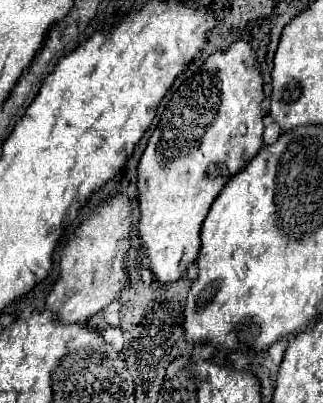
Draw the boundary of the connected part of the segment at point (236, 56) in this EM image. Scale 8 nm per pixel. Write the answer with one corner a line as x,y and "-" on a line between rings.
236,41
232,43
226,51
216,51
212,53
198,69
194,69
184,81
182,85
172,93
170,101
166,103
162,115
160,115
160,123
156,127
156,131
152,133
150,141
148,141
148,147
140,159
140,165
138,165
138,191
140,191
140,225
138,225
138,231
140,231
140,239
142,239
142,249
146,251
146,255
150,257
150,271
156,275
158,281
162,283
172,283
176,279
180,279
184,273
186,273
186,267
190,263
196,261
196,255
200,251
200,229
202,229
202,223
210,211
210,205
212,201
218,197
218,193
222,191
222,187
258,153
258,149
264,145
264,139
262,139
262,133
264,133
264,109
262,109
262,101
264,101
264,79
256,67
256,55
254,55
254,49
248,41

